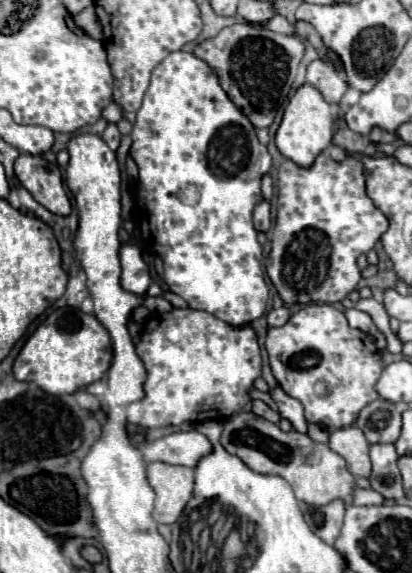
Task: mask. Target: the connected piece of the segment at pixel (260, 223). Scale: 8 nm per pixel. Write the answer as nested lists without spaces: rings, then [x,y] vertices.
[[[262,200],[256,208],[254,208],[254,228],[258,232],[268,232],[272,226],[272,218],[270,218],[270,204],[266,200]]]

